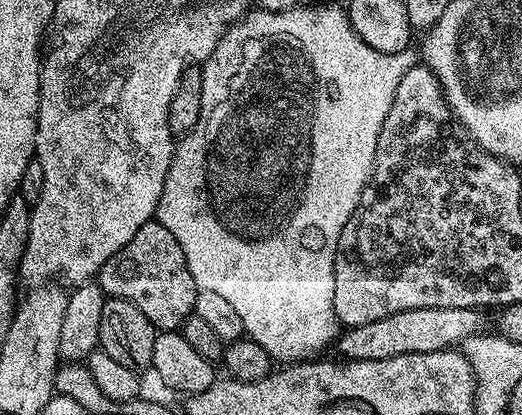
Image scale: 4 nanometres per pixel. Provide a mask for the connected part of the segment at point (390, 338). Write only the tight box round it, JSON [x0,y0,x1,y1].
[334,308,481,361]

